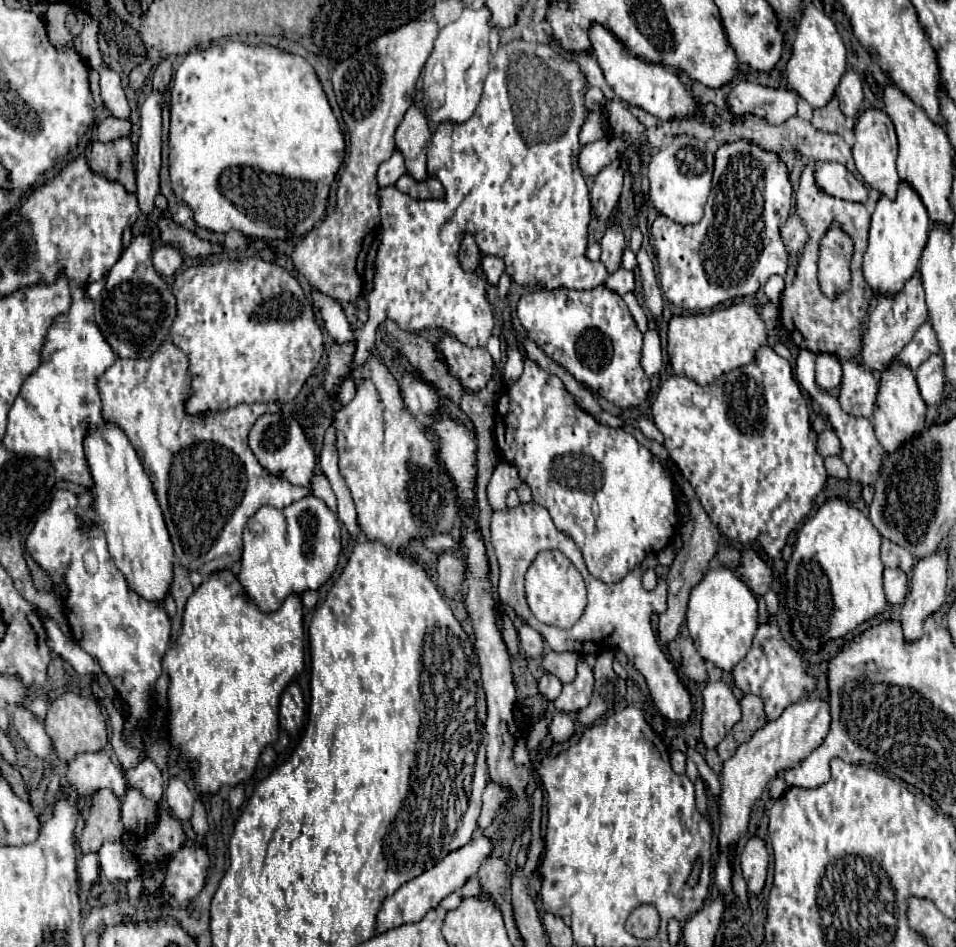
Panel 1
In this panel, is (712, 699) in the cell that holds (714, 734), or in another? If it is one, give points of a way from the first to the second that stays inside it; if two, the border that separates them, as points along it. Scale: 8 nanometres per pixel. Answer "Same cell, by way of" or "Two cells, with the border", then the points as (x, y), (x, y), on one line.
Same cell, by way of (711, 717)

